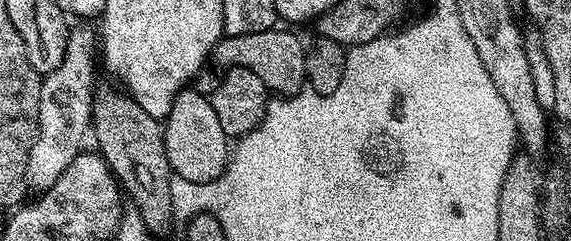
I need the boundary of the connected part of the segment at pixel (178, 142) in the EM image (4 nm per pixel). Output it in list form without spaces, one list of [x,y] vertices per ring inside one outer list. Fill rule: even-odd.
[[[193,87],[183,89],[174,97],[169,115],[163,121],[165,139],[165,151],[169,158],[169,165],[172,174],[179,180],[183,179],[187,185],[204,185],[205,183],[216,181],[227,169],[230,160],[231,141],[222,130],[218,116],[213,110],[210,98],[201,95]]]

